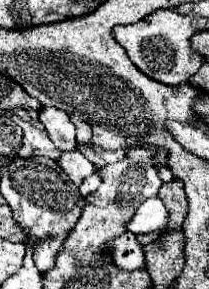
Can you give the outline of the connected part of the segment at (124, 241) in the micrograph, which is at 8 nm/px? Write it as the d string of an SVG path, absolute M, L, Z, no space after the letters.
M124 233L116 237L110 245L110 255L112 255L112 263L118 269L134 271L144 267L144 249L140 247L140 243L136 241L136 235L132 233Z

